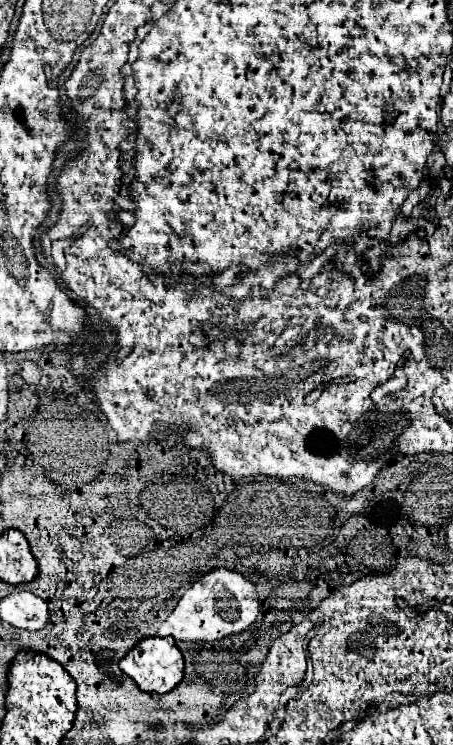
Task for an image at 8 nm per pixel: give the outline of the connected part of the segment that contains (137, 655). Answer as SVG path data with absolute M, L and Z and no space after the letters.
M151 636L151 638L139 640L137 648L129 650L125 654L125 658L119 662L119 668L127 676L131 676L141 690L165 694L165 692L173 690L183 678L183 656L181 656L181 650L175 646L173 638L169 638L169 636L167 638Z

